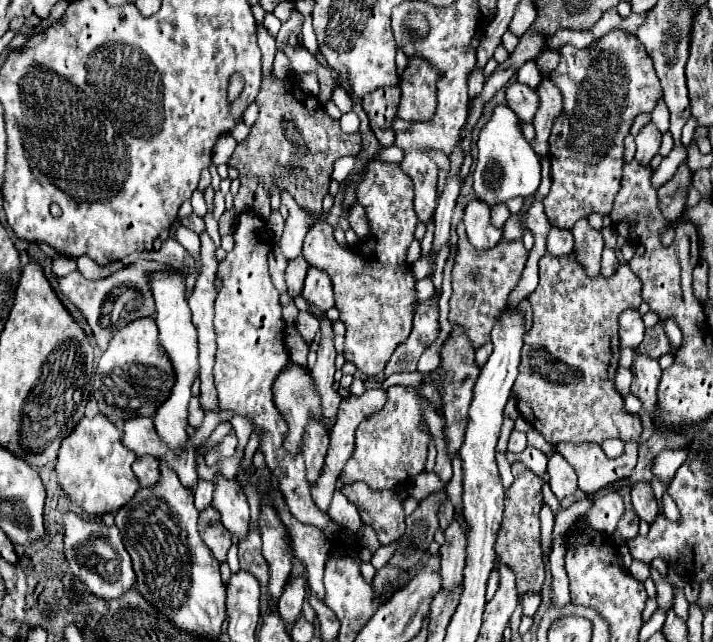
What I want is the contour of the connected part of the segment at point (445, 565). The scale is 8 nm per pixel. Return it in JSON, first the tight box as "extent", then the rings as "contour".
{"extent":[440,518,466,588],"contour":[[[454,518],[452,524],[444,530],[446,542],[440,546],[442,554],[442,588],[454,588],[462,582],[462,570],[466,562],[466,532],[462,530],[460,522]]]}

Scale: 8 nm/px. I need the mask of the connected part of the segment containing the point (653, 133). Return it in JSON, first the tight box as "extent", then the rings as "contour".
{"extent":[636,122,662,166],"contour":[[[648,122],[636,136],[636,162],[642,166],[648,166],[660,148],[660,140],[662,140],[662,134],[654,126],[654,122]]]}

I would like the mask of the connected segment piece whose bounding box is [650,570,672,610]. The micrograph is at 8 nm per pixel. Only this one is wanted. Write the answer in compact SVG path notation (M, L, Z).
M654 570L654 574L650 574L650 578L654 580L654 584L656 584L656 590L658 590L658 606L660 608L672 608L672 586L668 584L668 578L666 576L662 576L662 574L658 574L656 570Z

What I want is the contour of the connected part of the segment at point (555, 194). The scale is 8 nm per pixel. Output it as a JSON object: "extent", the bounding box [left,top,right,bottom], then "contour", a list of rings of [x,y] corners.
{"extent":[542,30,662,228],"contour":[[[612,30],[598,42],[588,48],[560,48],[560,62],[550,72],[550,80],[562,92],[564,106],[560,116],[554,120],[550,134],[550,164],[552,164],[552,188],[550,194],[542,200],[548,222],[556,228],[572,228],[580,218],[588,214],[610,214],[612,202],[620,190],[622,166],[624,166],[624,138],[630,132],[630,126],[638,114],[652,114],[658,100],[662,98],[660,80],[654,72],[652,58],[646,54],[644,46],[636,40],[634,34],[626,30]]]}

